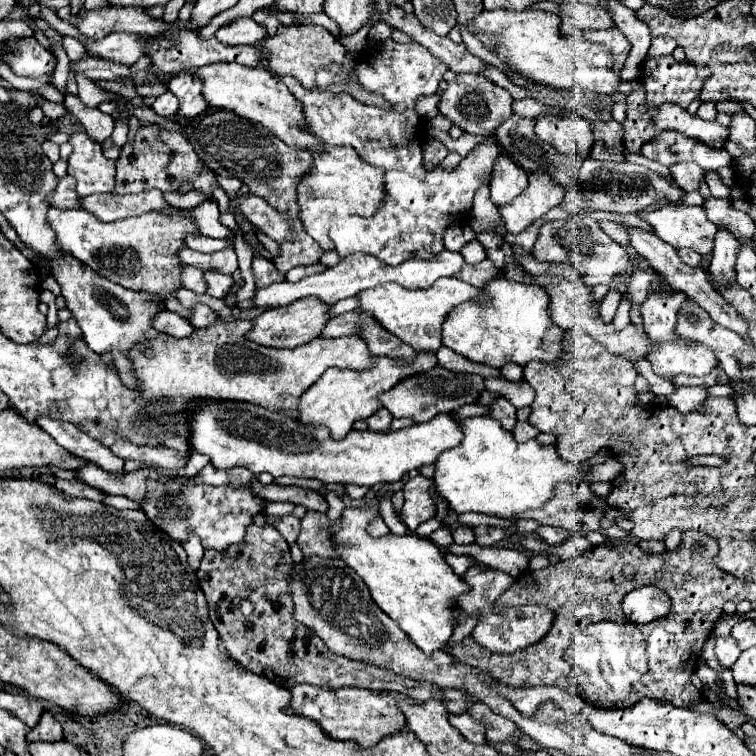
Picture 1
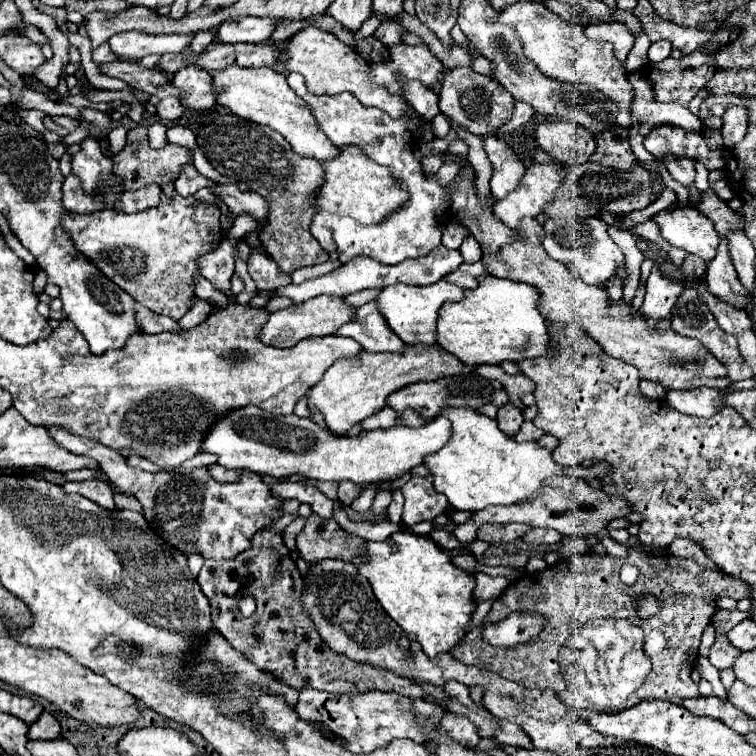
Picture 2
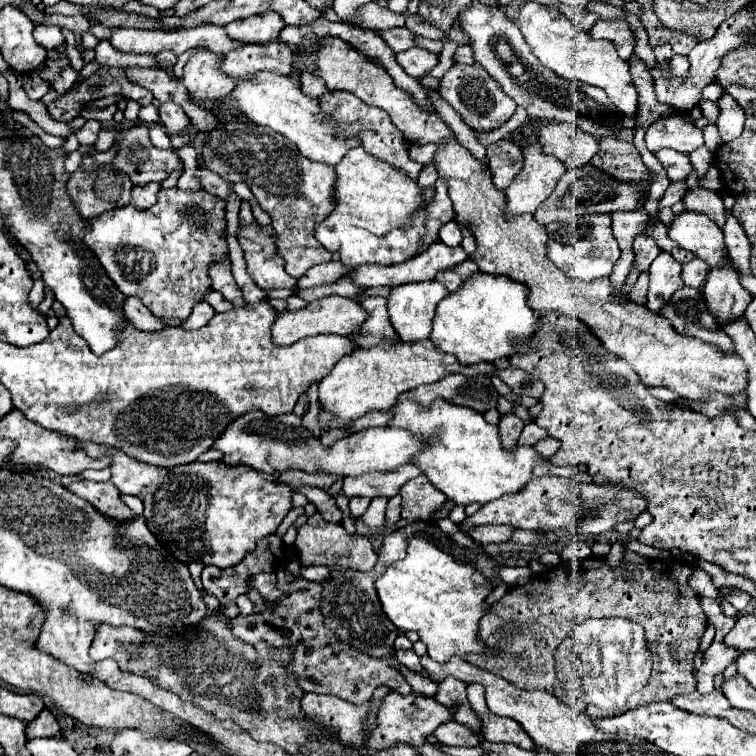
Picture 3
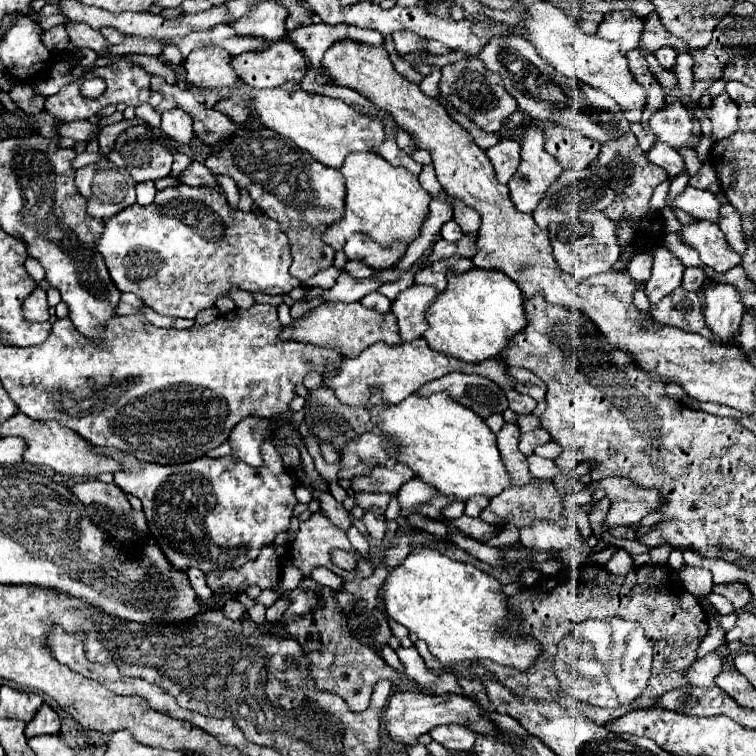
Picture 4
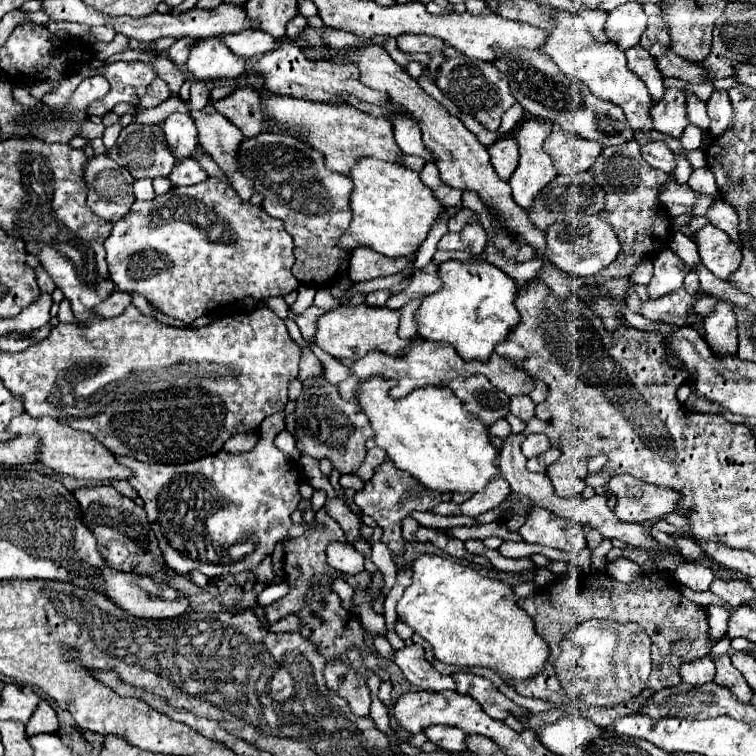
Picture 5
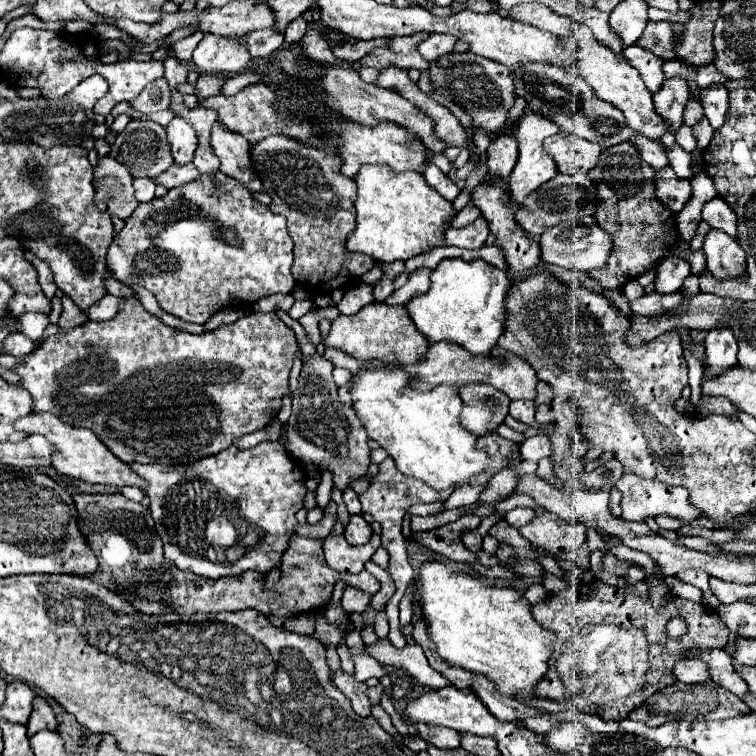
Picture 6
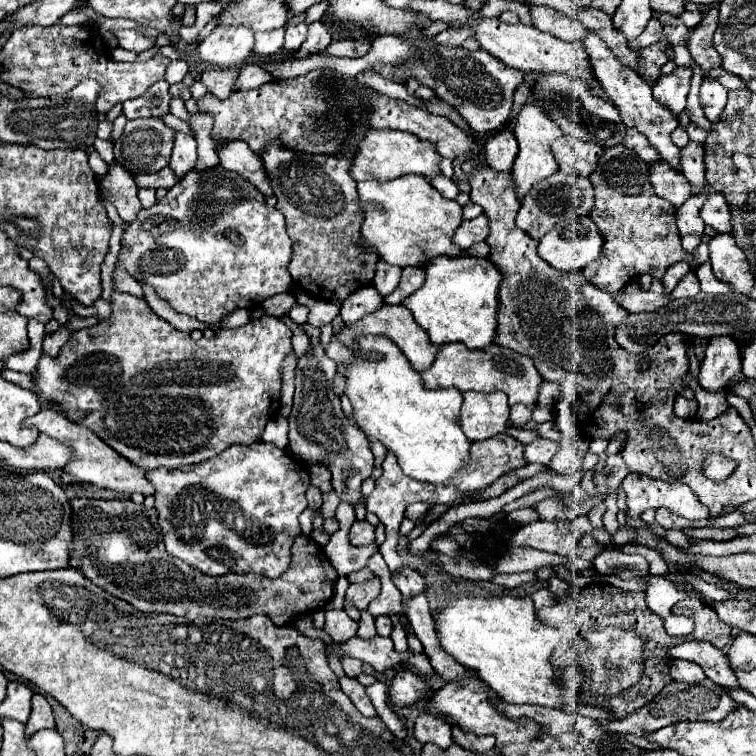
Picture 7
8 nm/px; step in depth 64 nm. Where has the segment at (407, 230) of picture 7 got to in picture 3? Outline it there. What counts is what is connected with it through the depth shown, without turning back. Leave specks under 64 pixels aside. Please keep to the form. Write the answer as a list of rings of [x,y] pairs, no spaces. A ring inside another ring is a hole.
[[[362,146],[346,152],[342,162],[338,162],[334,170],[334,210],[314,230],[316,240],[330,252],[340,250],[340,236],[350,226],[366,228],[382,236],[390,228],[406,226],[412,212],[420,206],[420,188],[416,186],[416,182],[408,180],[404,172],[398,172],[390,164],[384,164],[374,156],[368,156]]]

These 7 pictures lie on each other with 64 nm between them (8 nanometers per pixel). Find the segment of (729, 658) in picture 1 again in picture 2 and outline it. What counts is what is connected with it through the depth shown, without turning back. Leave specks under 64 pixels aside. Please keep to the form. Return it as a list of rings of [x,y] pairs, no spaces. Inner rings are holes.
[[[716,634],[716,642],[714,642],[714,646],[710,650],[710,656],[708,656],[712,666],[716,666],[718,670],[730,668],[736,662],[738,656],[740,656],[740,650],[734,648],[724,634]]]

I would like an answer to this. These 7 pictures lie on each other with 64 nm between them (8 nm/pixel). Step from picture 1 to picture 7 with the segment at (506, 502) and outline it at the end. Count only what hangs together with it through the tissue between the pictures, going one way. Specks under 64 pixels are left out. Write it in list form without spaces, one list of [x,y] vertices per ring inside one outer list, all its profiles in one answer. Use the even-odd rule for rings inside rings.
[[[366,336],[360,338],[362,352],[368,350],[380,350],[384,354],[382,360],[366,360],[362,356],[356,356],[352,364],[344,368],[346,374],[346,396],[352,402],[354,408],[354,420],[360,424],[360,428],[366,432],[370,440],[382,442],[388,452],[392,452],[398,458],[398,464],[402,472],[418,482],[426,484],[448,484],[452,476],[462,472],[466,468],[466,462],[470,460],[470,446],[472,440],[466,438],[458,424],[458,412],[462,404],[462,394],[456,388],[438,388],[438,390],[426,390],[422,386],[420,374],[404,360],[404,354],[388,342],[388,338],[382,336]]]

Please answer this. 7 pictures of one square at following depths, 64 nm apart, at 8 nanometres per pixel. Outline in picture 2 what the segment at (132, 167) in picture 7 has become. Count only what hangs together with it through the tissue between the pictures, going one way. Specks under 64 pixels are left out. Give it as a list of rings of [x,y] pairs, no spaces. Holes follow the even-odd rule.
[[[136,124],[134,128],[128,130],[128,140],[126,146],[112,158],[114,160],[114,176],[122,178],[122,188],[124,190],[138,190],[148,184],[170,184],[176,182],[178,176],[182,174],[182,168],[188,164],[192,150],[186,146],[178,146],[172,142],[166,142],[166,146],[154,150],[150,148],[148,142],[148,128],[144,124]]]

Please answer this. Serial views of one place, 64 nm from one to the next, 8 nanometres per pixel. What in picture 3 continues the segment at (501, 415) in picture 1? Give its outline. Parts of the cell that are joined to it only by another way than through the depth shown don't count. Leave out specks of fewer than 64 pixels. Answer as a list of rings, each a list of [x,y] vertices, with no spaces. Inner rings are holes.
[[[514,412],[502,414],[498,428],[500,428],[500,438],[504,440],[504,448],[512,448],[516,446],[516,440],[524,428],[524,420],[518,418]]]

